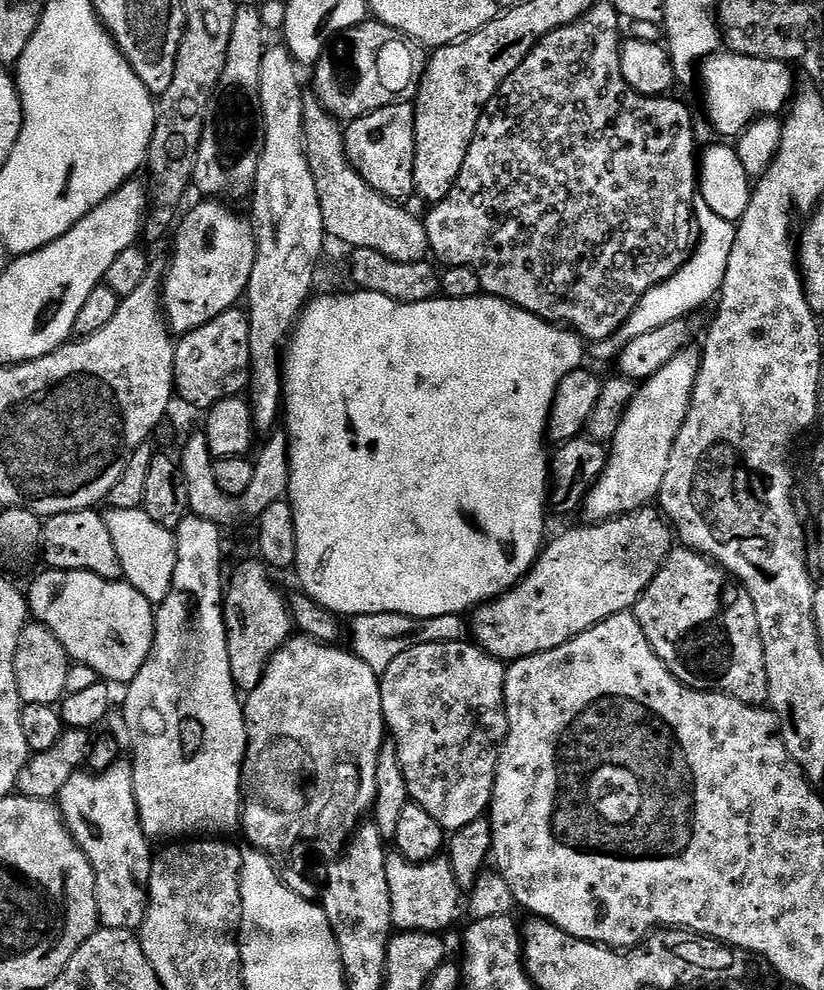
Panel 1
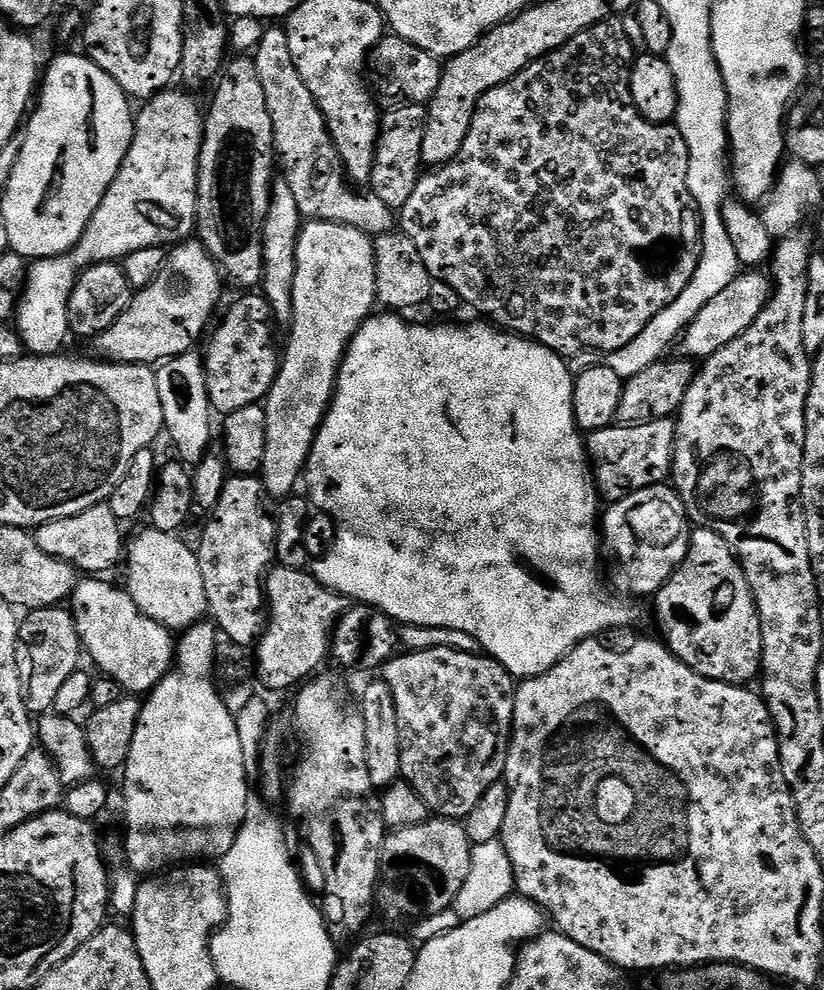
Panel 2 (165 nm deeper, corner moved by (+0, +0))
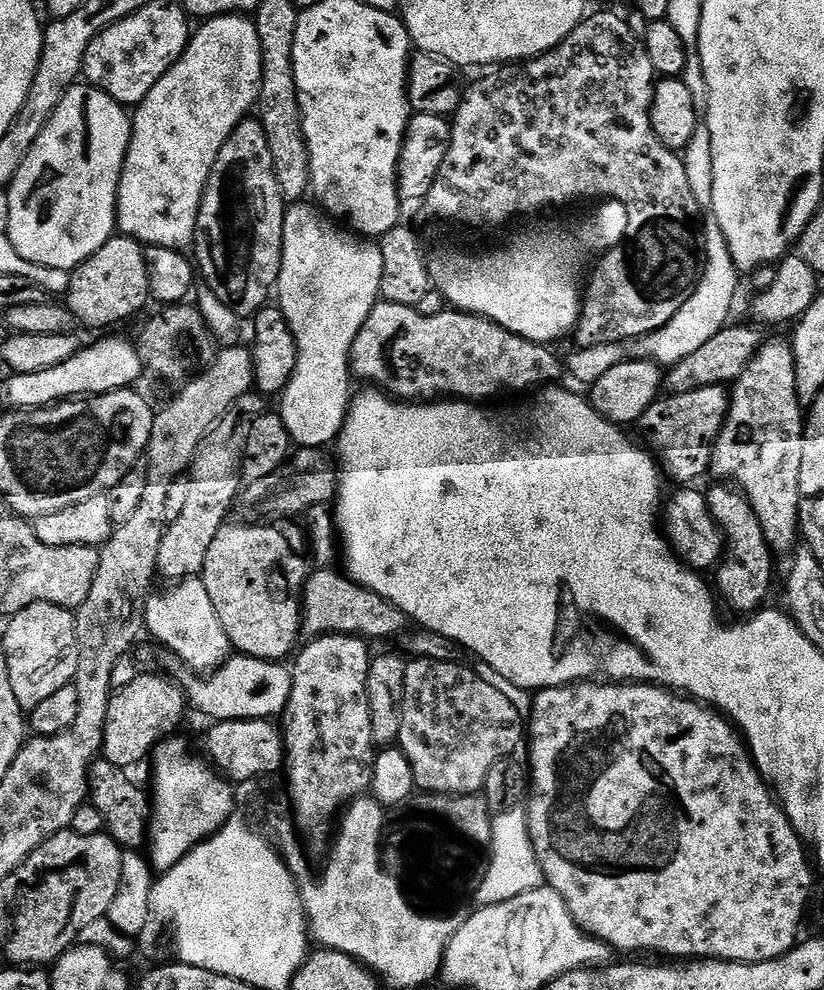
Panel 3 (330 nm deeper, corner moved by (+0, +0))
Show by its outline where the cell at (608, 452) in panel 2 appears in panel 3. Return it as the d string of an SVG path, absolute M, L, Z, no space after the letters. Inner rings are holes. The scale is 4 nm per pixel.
M725 385L702 386L702 390L694 390L690 394L661 395L642 414L638 429L644 435L643 443L656 457L663 475L677 480L677 485L692 486L705 475L709 475L712 467L712 455L718 434L724 425L728 413L730 392Z

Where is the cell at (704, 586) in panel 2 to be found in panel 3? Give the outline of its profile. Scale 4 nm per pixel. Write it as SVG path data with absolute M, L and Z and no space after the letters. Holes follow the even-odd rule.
M716 482L713 485L706 492L708 505L710 514L714 514L720 524L725 543L724 555L714 569L714 588L723 603L725 600L734 611L740 612L736 614L752 614L765 607L764 599L772 588L774 553L762 530L762 522L758 522L758 514L754 514L754 506L744 497L743 492L727 482Z

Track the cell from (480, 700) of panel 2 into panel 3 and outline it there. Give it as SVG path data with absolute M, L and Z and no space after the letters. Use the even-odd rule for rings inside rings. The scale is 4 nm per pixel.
M412 658L408 660L406 666L406 694L404 695L404 713L402 714L402 734L400 735L398 746L406 754L410 766L414 770L417 789L424 794L439 794L442 796L471 796L484 791L484 783L490 770L494 769L500 760L507 760L513 755L516 747L521 747L526 736L526 720L520 717L520 712L516 709L516 704L500 689L500 686L490 682L482 682L482 678L471 667L463 663L451 664L450 662L432 661L428 659Z

